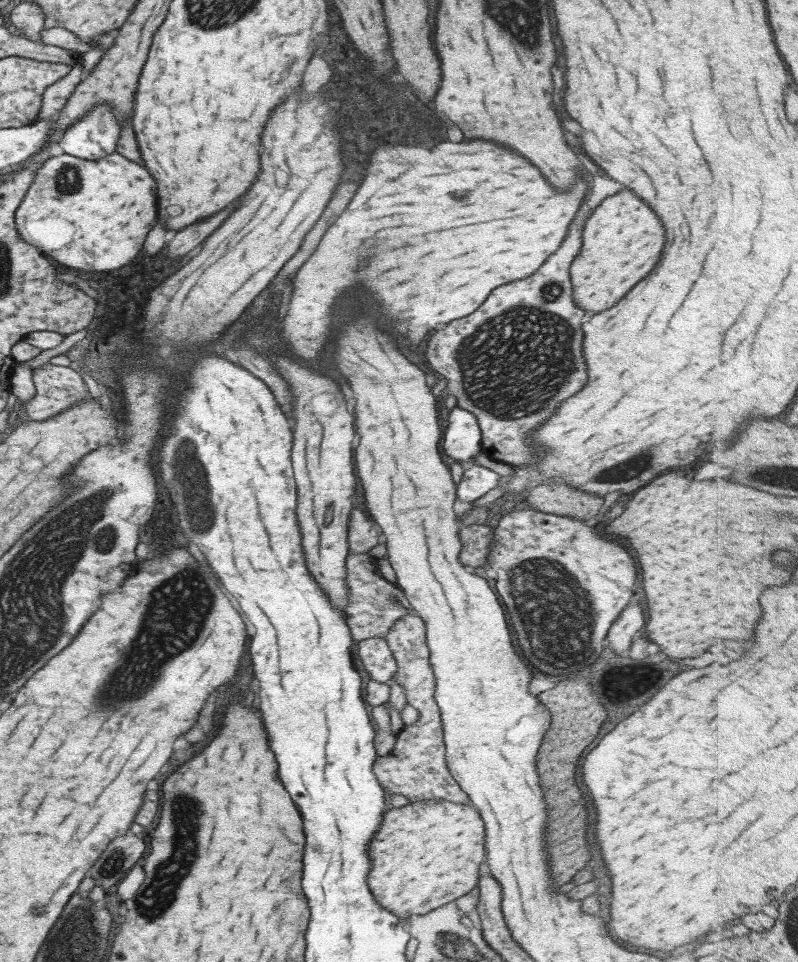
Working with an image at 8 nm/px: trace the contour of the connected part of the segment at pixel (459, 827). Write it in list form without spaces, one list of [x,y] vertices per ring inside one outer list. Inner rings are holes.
[[[420,800],[419,802],[407,803],[402,807],[395,808],[382,814],[381,826],[372,834],[367,847],[367,856],[369,859],[369,871],[366,874],[366,884],[373,898],[380,904],[381,908],[388,910],[393,916],[403,920],[411,915],[425,914],[438,906],[454,901],[456,898],[467,894],[476,886],[479,880],[479,864],[485,860],[485,850],[483,850],[483,822],[476,811],[471,810],[471,804],[455,804],[448,800]]]

